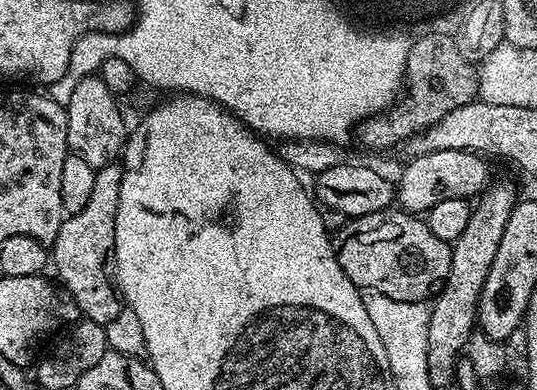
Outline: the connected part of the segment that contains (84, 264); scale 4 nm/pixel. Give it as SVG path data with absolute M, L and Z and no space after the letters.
M111 163L97 170L96 184L92 186L92 195L88 198L84 211L76 211L63 220L52 246L52 269L58 272L57 280L72 295L72 299L76 299L76 307L80 307L82 317L103 326L112 323L112 319L116 319L116 315L120 315L124 308L112 276L116 211L120 207L121 182L121 164Z

